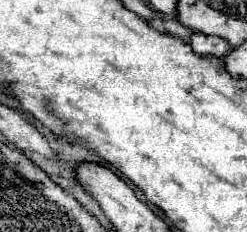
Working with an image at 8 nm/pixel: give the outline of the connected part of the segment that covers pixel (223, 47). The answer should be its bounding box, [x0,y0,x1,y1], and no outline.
[190,32,230,58]

